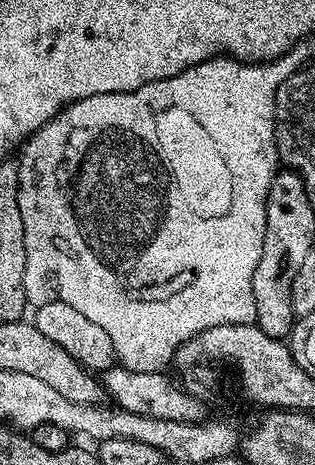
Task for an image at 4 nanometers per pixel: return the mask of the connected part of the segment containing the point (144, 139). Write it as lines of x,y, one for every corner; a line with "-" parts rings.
286,53
286,55
285,55
285,56
283,56
283,57
274,57
274,59
272,59
272,61
265,61
265,62
262,62
262,63
252,63
252,62
249,62
249,61
237,61
237,60
235,60
235,58
233,58
233,57
225,57
225,56
222,56
222,55
220,55
220,56
218,56
218,57
213,57
213,58
211,58
211,60
210,60
210,61
202,61
202,62
201,62
201,63
200,63
200,65
194,65
194,66
193,66
193,67
189,67
189,68
188,68
188,69
186,69
186,70
185,70
185,71
181,71
181,72
180,72
180,73
178,73
178,74
177,74
177,75
173,75
173,76
172,76
172,77
170,77
170,78
169,78
169,79
165,79
165,80
164,80
164,81
151,81
151,82
150,82
150,83
148,83
148,85
146,85
146,86
145,86
145,87
141,87
141,88
140,88
140,89
139,89
139,90
137,90
137,91
136,91
136,93
106,93
106,94
105,94
105,95
93,95
93,96
92,96
92,97
90,97
90,98
89,98
89,99
81,99
81,100
80,100
80,101
74,101
74,102
73,102
73,104
72,104
72,105
67,105
67,106
65,106
65,108
63,108
63,110
61,110
61,112
59,112
59,113
58,113
58,115
57,115
57,116
56,116
56,117
54,117
54,118
53,118
53,119
49,119
49,123
45,123
45,124
44,124
44,125
42,125
42,126
41,126
41,127
40,127
40,129
38,129
38,131
36,131
36,132
35,132
35,133
32,133
32,134
31,134
31,136
30,136
30,138
29,138
29,139
28,139
28,140
26,140
26,141
24,141
24,142
23,142
23,144
22,144
22,146
21,146
21,152
20,152
20,153
19,153
19,154
18,154
18,157
17,157
17,160
18,160
18,163
19,163
19,206
20,206
20,207
21,207
21,223
25,223
25,295
26,295
26,296
27,296
27,299
28,299
28,302
30,302
30,304
31,304
31,305
32,305
32,306
35,306
35,307
38,307
38,306
40,306
40,305
42,305
42,303
43,303
43,302
45,302
45,301
53,301
53,300
61,300
61,301
62,301
62,302
63,302
63,303
69,303
69,305
70,305
70,306
72,306
72,307
73,307
73,308
74,308
74,310
78,310
78,311
81,311
81,313
82,313
82,314
83,314
83,315
85,315
85,316
86,316
86,318
88,318
88,319
91,319
91,320
93,320
93,322
95,322
95,323
98,323
98,325
100,325
100,326
101,326
101,327
102,327
102,328
104,328
104,330
105,330
105,331
106,331
106,332
108,332
108,334
109,334
109,339
113,339
113,351
114,351
114,352
115,352
115,359
116,359
116,362
118,362
118,364
119,364
119,365
120,365
120,366
122,366
122,368
124,368
124,369
128,369
128,370
129,370
129,371
145,371
145,372
146,372
146,373
158,373
158,372
160,372
160,371
163,371
163,370
166,370
166,369
167,369
167,368
168,368
168,367
167,367
167,366
166,366
166,365
168,365
168,366
170,366
170,365
171,365
171,364
172,364
172,362
174,362
174,359
175,359
175,352
176,352
176,351
178,351
178,350
179,350
179,348
181,348
181,346
183,346
183,345
184,345
184,343
186,343
186,341
188,341
188,340
189,340
189,339
193,339
193,338
194,338
194,337
196,337
196,336
197,336
197,335
198,335
198,334
199,334
199,333
200,333
200,332
201,332
201,331
205,331
205,330
206,330
206,329
208,329
208,328
209,328
209,327
221,327
221,326
222,326
222,325
253,325
253,324
255,324
255,316
256,316
256,315
257,315
257,307
256,307
256,306
255,306
255,304
254,304
254,303
253,303
253,271
257,271
257,259
261,259
261,247
262,247
262,246
263,246
263,244
264,244
264,243
265,243
265,211
266,211
266,210
267,210
267,196
268,196
268,195
269,195
269,187
270,187
270,186
271,186
271,184
272,184
272,183
273,183
273,179
274,179
274,178
275,178
275,175
276,175
276,172
277,172
277,170
278,170
278,169
279,169
279,168
280,168
280,165
281,165
281,162
280,162
280,160
279,160
279,148
278,148
278,147
277,147
277,143
276,143
276,142
275,142
275,96
276,96
276,95
277,95
277,91
278,91
278,90
279,90
279,88
280,88
280,87
281,87
281,83
285,83
285,79
289,79
289,75
293,75
293,74
294,74
294,73
295,73
295,70
296,70
296,69
297,69
297,63
289,63
289,54
288,54
288,53

